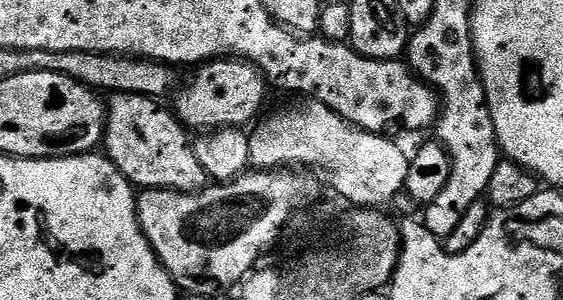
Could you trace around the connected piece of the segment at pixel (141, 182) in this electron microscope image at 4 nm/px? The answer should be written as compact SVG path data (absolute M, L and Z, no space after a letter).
M116 93L109 100L105 102L104 153L131 185L139 190L175 189L181 193L196 193L206 188L206 172L200 167L200 159L196 159L194 141L187 126L178 120L177 112L166 110L162 106L165 104L153 97L131 93Z

